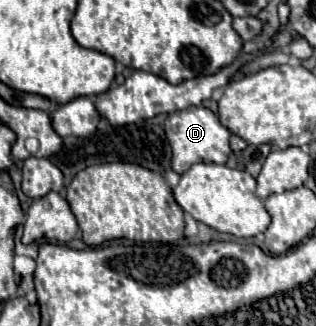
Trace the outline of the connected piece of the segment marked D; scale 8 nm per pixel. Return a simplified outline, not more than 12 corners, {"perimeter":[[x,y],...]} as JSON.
{"perimeter":[[206,107],[164,123],[172,169],[226,163],[230,131]]}

